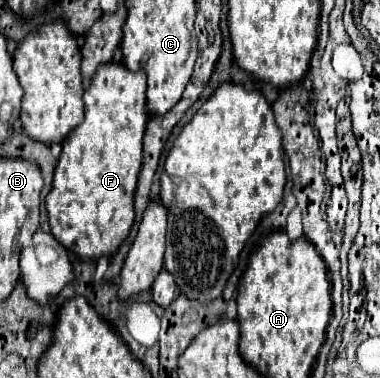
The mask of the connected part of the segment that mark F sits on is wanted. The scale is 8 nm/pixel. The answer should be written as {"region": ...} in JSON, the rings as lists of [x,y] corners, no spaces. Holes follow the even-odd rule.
{"region":[[[121,63],[101,65],[83,95],[83,123],[63,141],[45,209],[51,235],[77,257],[111,257],[135,223],[135,191],[143,163],[143,133],[149,121],[145,81],[143,71],[127,71]],[[97,141],[103,141],[101,157],[97,155]]]}

